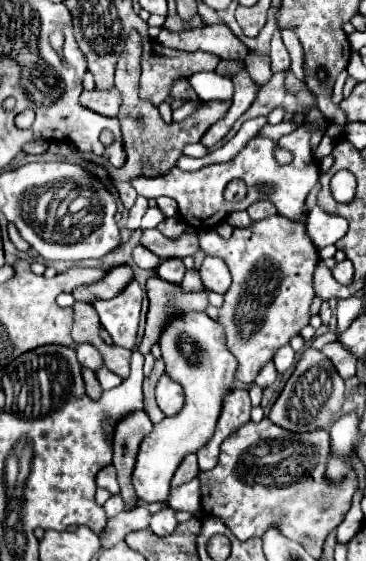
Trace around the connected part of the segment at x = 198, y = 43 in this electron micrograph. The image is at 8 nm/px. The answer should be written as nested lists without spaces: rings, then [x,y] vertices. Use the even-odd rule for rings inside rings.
[[[209,24],[201,28],[191,28],[183,32],[171,32],[161,28],[161,34],[155,38],[159,44],[179,50],[179,52],[213,52],[225,60],[239,60],[239,50],[249,52],[249,48],[233,34],[227,24]]]

